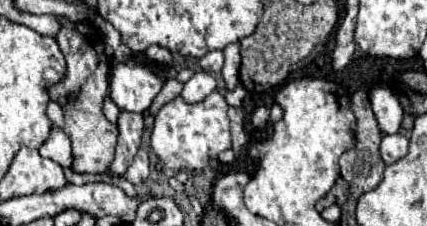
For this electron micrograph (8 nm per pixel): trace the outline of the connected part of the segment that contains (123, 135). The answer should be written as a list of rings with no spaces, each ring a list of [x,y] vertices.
[[[120,112],[120,116],[118,116],[118,128],[120,128],[120,136],[118,136],[116,154],[114,154],[112,164],[106,170],[106,174],[114,176],[114,178],[122,178],[124,176],[124,172],[128,170],[128,166],[132,164],[134,152],[140,146],[142,128],[144,128],[142,114]]]

